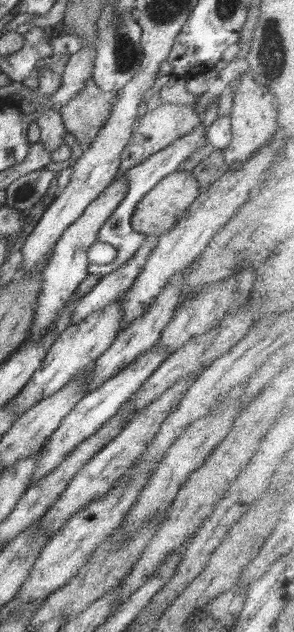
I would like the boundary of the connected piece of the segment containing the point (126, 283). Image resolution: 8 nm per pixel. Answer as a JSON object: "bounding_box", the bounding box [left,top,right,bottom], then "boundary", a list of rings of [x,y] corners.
{"bounding_box":[70,235,158,324],"boundary":[[[145,235],[145,237],[146,242],[138,249],[136,255],[115,271],[104,275],[93,287],[93,290],[76,303],[70,317],[70,324],[81,323],[94,311],[99,311],[113,303],[114,299],[119,299],[119,296],[123,296],[133,286],[146,257],[149,257],[158,241],[158,237],[154,235]]]}

